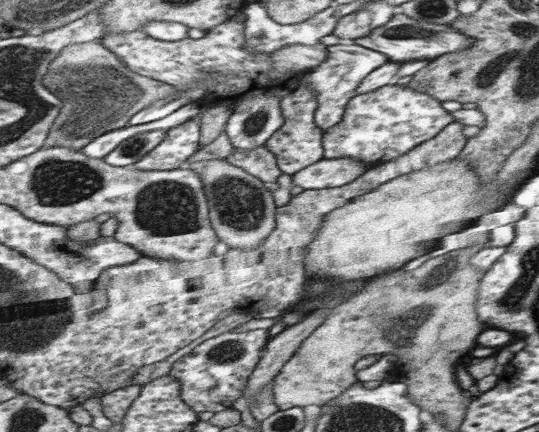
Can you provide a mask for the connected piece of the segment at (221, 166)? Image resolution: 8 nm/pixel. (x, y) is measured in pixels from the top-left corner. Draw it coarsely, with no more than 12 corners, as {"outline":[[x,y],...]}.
{"outline":[[228,159],[190,166],[205,178],[212,222],[230,248],[276,228],[273,192]]}

